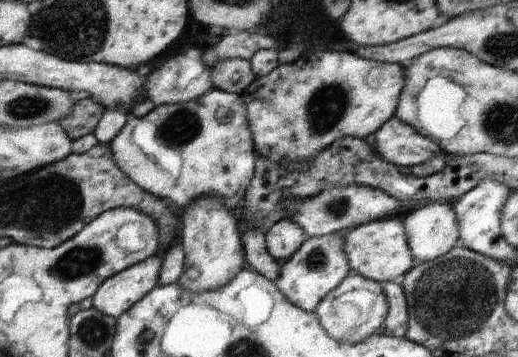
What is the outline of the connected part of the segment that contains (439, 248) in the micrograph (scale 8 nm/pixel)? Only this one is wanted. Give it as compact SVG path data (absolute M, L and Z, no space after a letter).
M428 203L410 212L403 221L406 240L416 262L432 261L452 248L462 247L450 203Z

